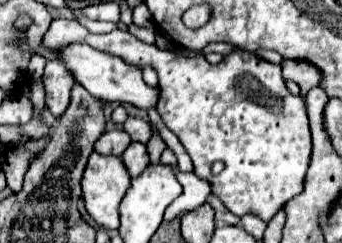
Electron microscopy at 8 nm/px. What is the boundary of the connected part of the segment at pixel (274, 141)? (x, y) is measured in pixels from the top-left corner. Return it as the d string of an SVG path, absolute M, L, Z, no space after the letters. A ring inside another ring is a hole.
M53 19L47 33L43 35L43 49L47 53L53 53L65 45L71 43L87 43L99 51L113 53L117 57L123 57L125 61L145 67L153 65L159 73L159 85L161 85L161 99L157 103L157 111L165 125L179 137L181 145L187 149L195 173L207 181L211 181L213 193L227 205L227 209L235 215L255 213L263 221L269 221L283 203L289 201L289 197L295 197L303 191L303 179L305 171L309 167L309 155L311 155L311 131L307 121L305 103L301 97L295 97L287 91L285 79L281 75L281 65L273 65L255 53L235 49L227 57L223 57L221 63L211 65L205 57L181 57L173 51L157 49L157 45L147 45L133 37L129 31L115 29L111 33L91 33L87 31L77 19ZM213 161L223 161L225 169L219 175L211 173Z

